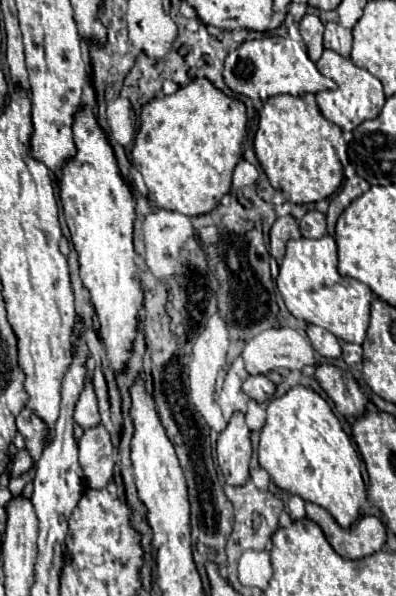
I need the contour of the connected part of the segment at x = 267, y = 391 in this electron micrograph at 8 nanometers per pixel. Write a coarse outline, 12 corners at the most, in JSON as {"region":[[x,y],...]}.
{"region":[[263,374],[247,376],[243,392],[263,404],[273,398],[275,384]]}

